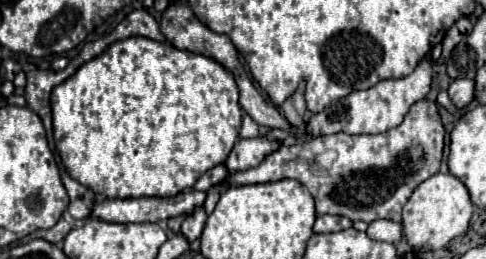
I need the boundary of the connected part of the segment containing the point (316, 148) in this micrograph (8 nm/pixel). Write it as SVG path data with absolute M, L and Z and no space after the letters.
M418 100L404 122L382 134L332 134L316 136L304 144L282 146L278 152L266 156L266 160L250 170L228 176L232 186L276 182L282 178L294 178L302 182L314 202L316 214L338 214L352 222L372 222L378 218L402 220L402 206L418 184L438 172L444 150L444 126L440 122L438 106L430 100Z

